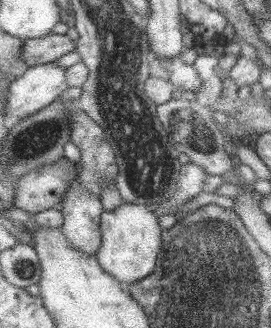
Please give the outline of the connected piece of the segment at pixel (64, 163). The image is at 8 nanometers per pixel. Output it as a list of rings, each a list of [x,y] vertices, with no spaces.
[[[65,158],[30,171],[18,179],[16,207],[32,216],[62,204],[71,181],[79,172],[77,164]]]

